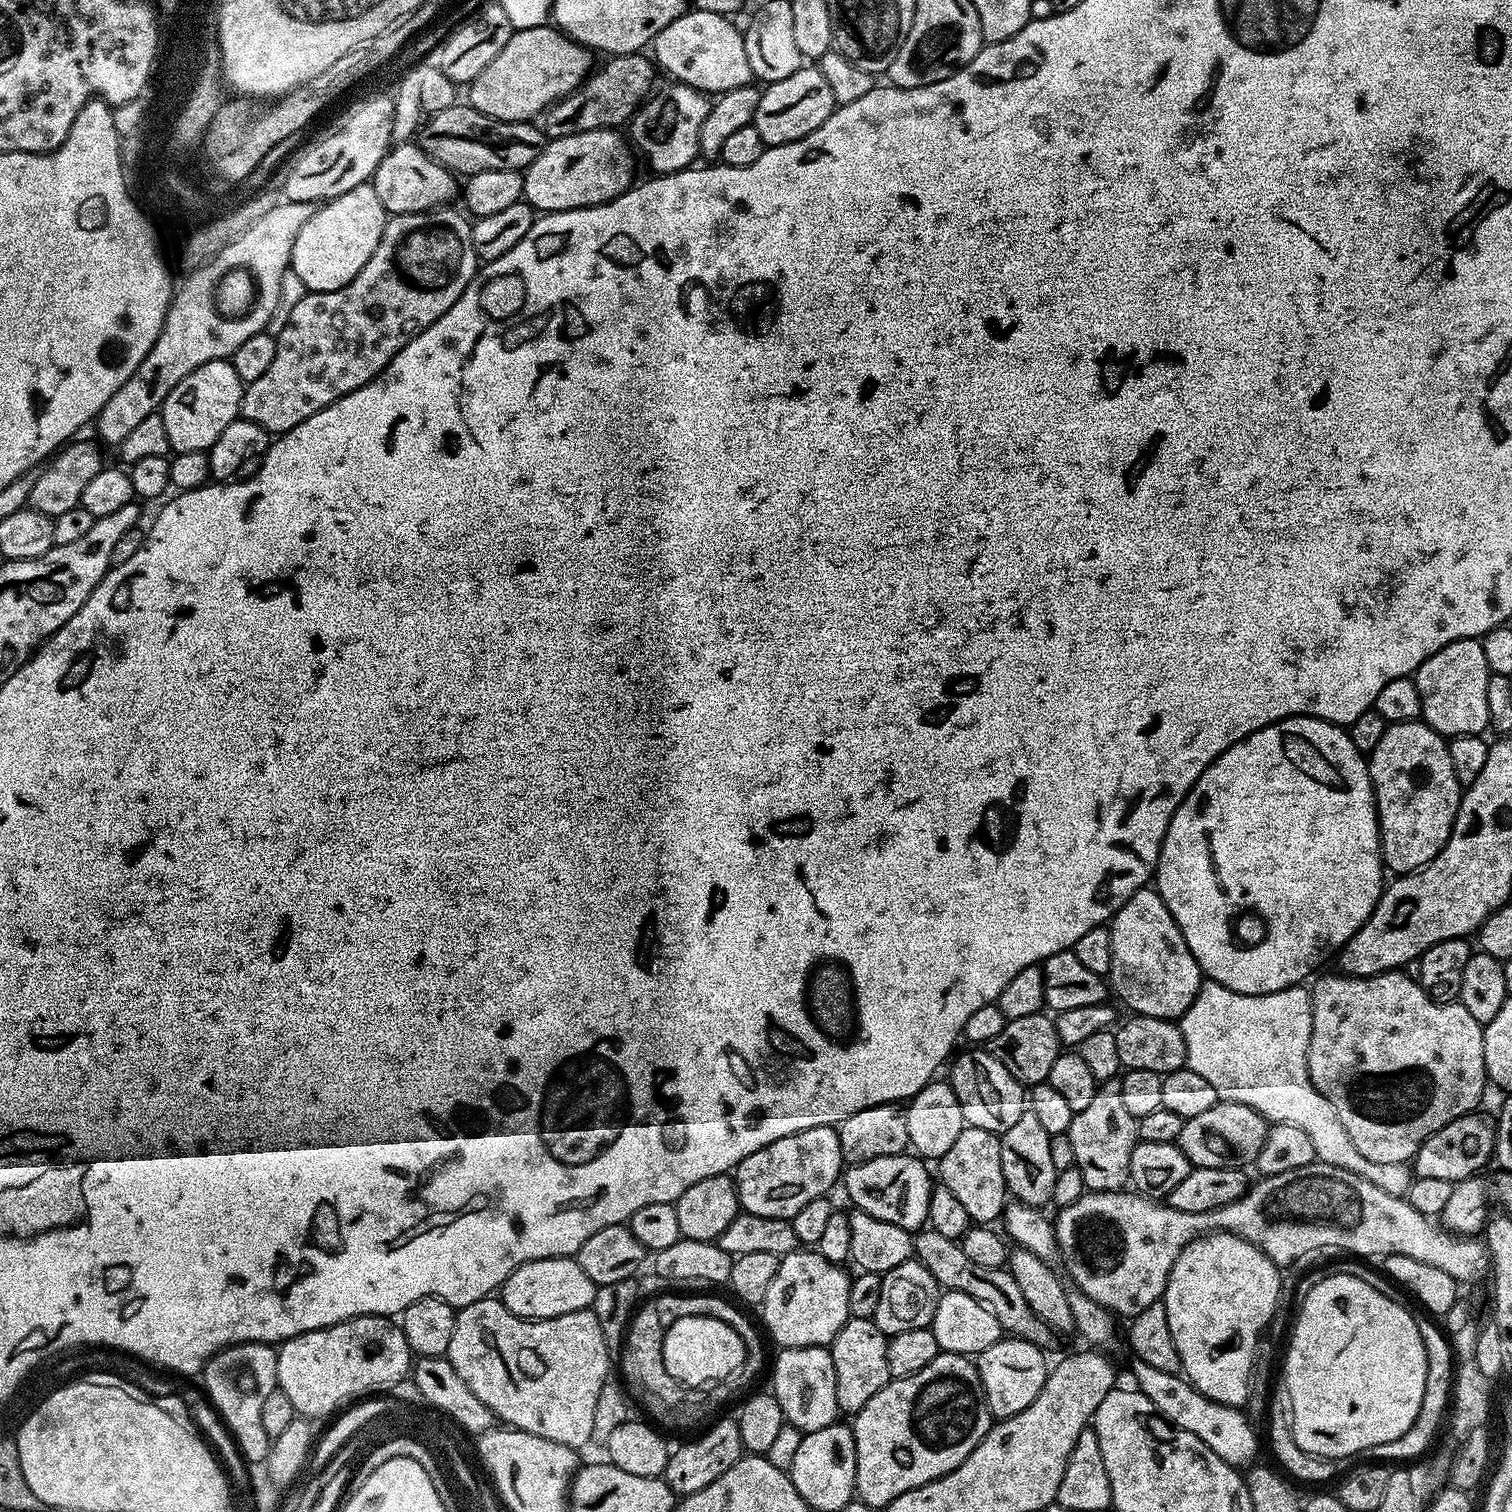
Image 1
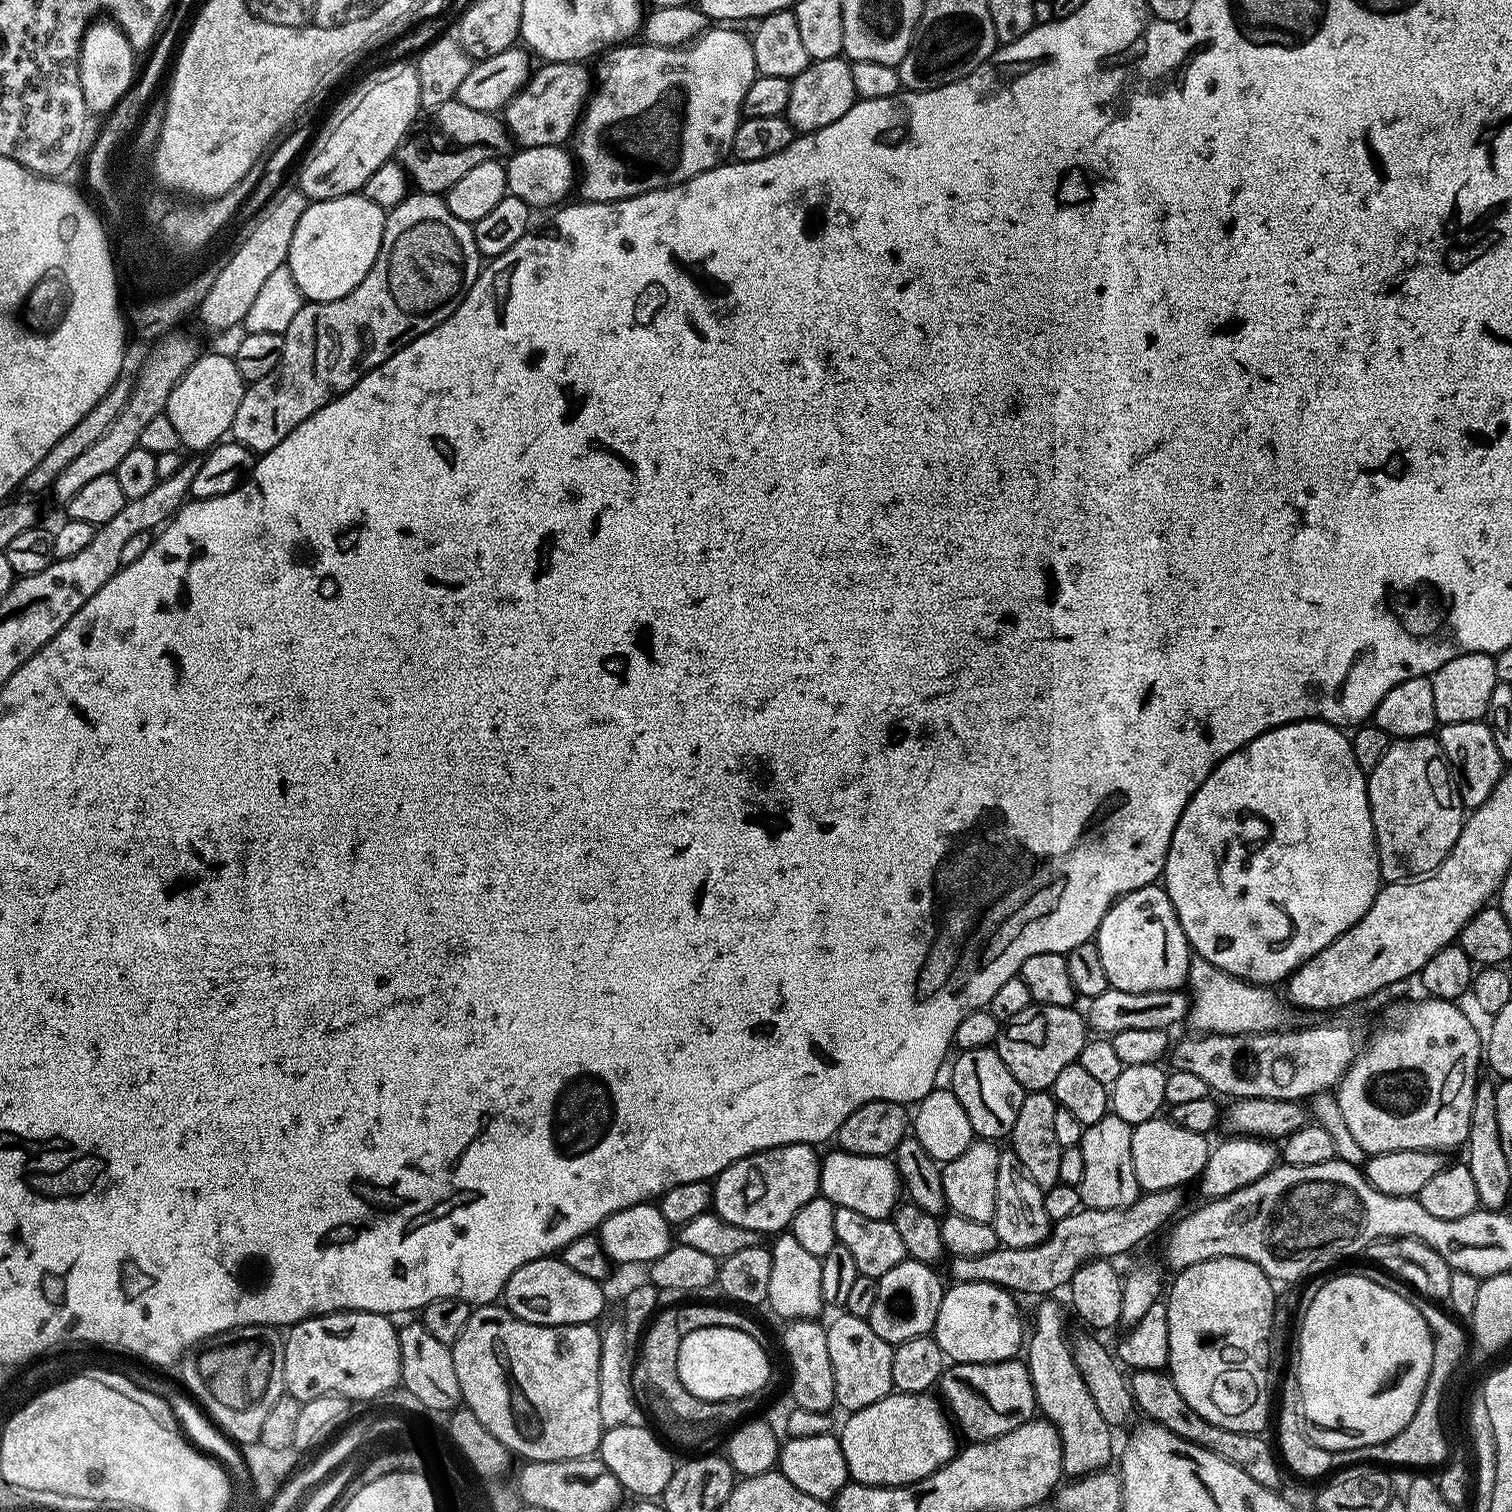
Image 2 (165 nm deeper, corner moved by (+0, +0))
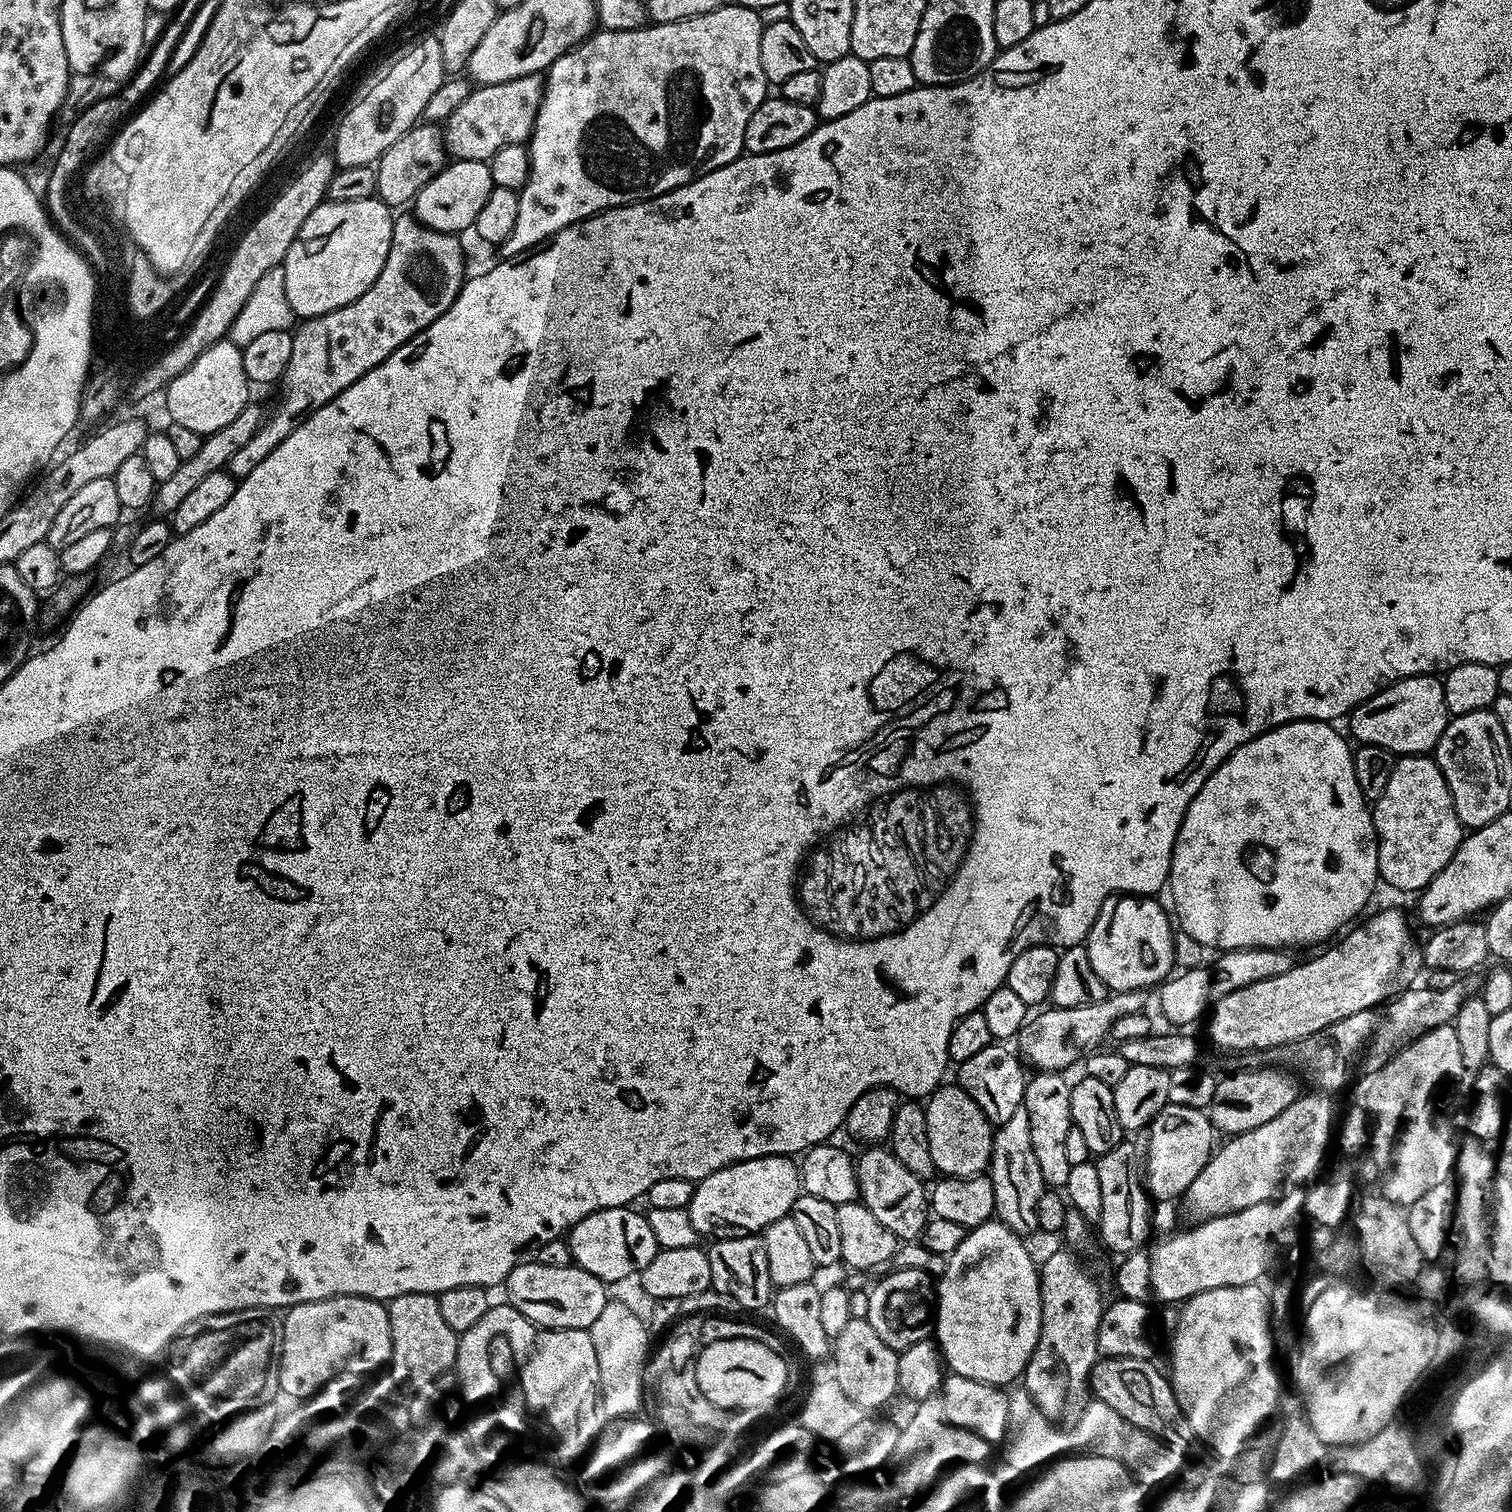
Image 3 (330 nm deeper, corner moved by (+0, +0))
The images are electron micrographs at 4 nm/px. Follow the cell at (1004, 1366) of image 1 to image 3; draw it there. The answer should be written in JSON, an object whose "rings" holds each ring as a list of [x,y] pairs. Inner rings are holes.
{"rings":[[[955,1374],[945,1375],[944,1380],[938,1386],[938,1390],[934,1390],[934,1394],[930,1394],[930,1398],[919,1401],[915,1405],[916,1408],[912,1412],[912,1417],[909,1418],[905,1424],[902,1424],[900,1428],[900,1441],[896,1447],[896,1454],[894,1457],[895,1463],[900,1463],[896,1468],[896,1484],[900,1488],[905,1488],[908,1492],[916,1492],[922,1488],[931,1489],[936,1479],[943,1474],[944,1471],[949,1468],[949,1470],[955,1469],[961,1464],[984,1464],[988,1462],[988,1459],[996,1452],[996,1447],[1003,1445],[1005,1443],[1008,1434],[1008,1397],[1009,1393],[1005,1391],[1003,1387],[997,1386],[995,1384],[987,1384],[986,1382],[974,1382],[970,1378],[962,1378],[961,1376]]]}

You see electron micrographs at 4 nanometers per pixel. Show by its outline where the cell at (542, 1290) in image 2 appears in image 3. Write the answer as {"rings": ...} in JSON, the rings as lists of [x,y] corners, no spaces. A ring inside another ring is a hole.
{"rings":[[[521,1262],[514,1270],[510,1270],[506,1281],[508,1288],[507,1303],[513,1308],[517,1308],[532,1324],[537,1324],[539,1328],[591,1328],[594,1318],[602,1314],[602,1310],[608,1304],[610,1293],[607,1292],[605,1281],[594,1278],[586,1270],[569,1266],[542,1266],[535,1262]]]}

